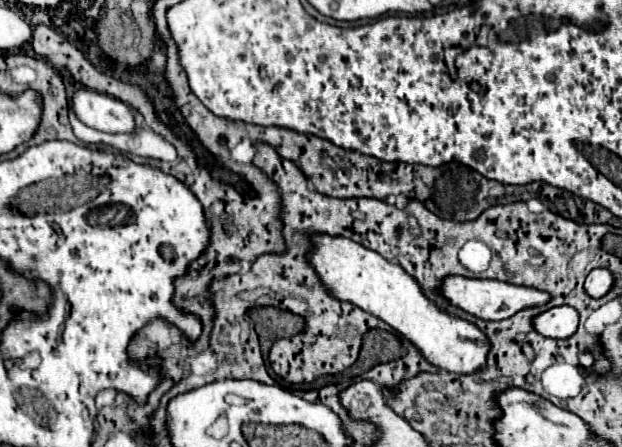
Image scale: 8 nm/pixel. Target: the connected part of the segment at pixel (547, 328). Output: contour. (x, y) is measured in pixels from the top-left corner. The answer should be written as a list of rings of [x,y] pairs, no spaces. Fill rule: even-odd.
[[[558,306],[558,308],[550,308],[544,314],[536,316],[534,328],[538,328],[538,332],[546,338],[566,340],[574,336],[574,332],[578,330],[578,322],[580,322],[580,316],[574,308]]]

